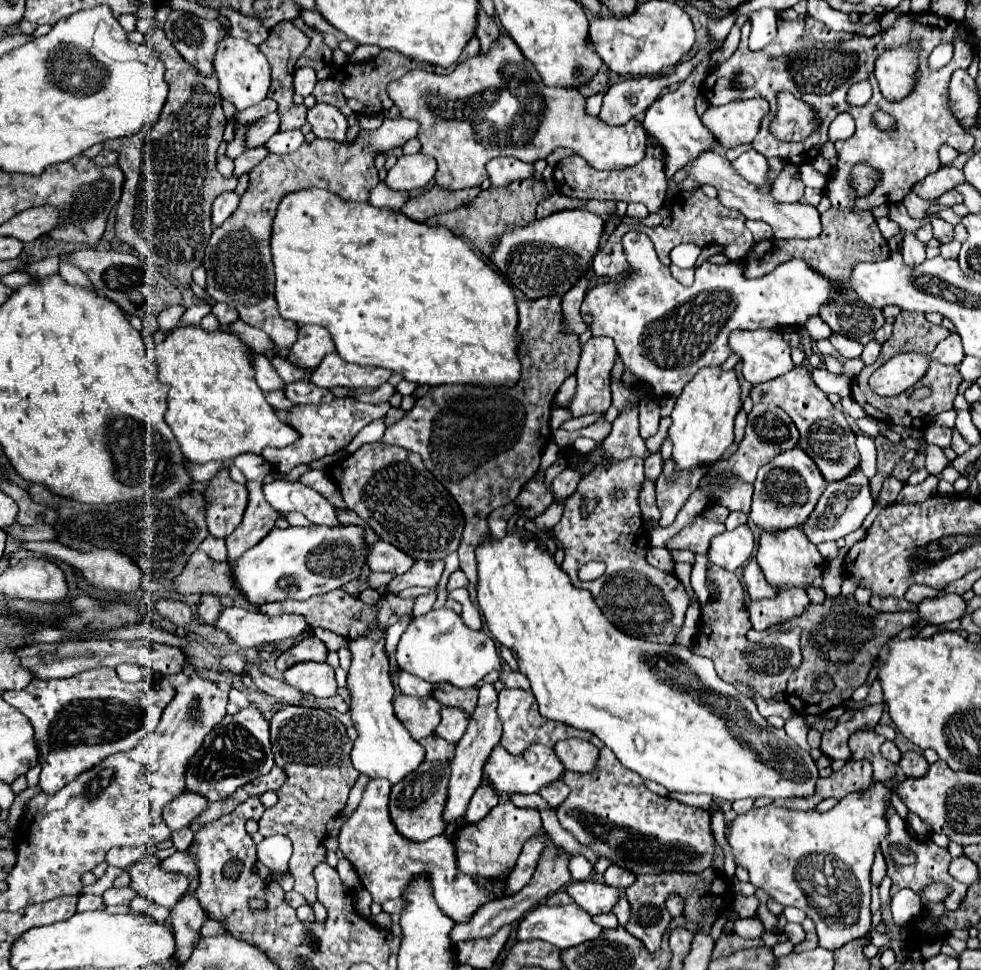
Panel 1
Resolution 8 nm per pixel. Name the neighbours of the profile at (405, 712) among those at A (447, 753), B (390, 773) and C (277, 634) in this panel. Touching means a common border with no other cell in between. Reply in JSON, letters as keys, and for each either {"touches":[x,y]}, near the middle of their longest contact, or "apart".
{"A":{"touches":[426,736]},"B":{"touches":[402,722]},"C":"apart"}

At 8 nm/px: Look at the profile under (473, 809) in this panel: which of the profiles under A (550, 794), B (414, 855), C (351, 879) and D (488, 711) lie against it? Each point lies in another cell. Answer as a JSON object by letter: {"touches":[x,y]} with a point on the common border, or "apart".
{"A":"apart","B":"apart","C":"apart","D":{"touches":[470,799]}}

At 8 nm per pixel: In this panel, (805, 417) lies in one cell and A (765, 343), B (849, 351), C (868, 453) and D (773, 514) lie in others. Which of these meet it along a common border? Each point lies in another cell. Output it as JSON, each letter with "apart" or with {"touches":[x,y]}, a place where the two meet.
{"A":{"touches":[774,378]},"B":"apart","C":{"touches":[857,450]},"D":{"touches":[813,462]}}

